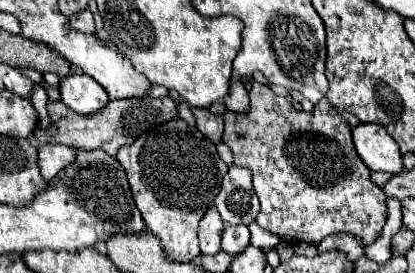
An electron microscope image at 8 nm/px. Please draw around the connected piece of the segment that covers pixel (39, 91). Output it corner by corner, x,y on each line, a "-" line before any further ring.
36,84
32,90
31,102
35,110
38,112
39,125
46,129
50,126
50,116
48,116
46,105
49,102
49,98
46,90
40,85

